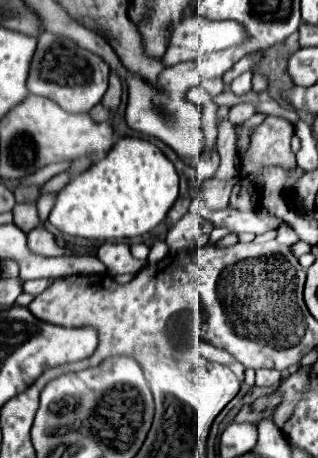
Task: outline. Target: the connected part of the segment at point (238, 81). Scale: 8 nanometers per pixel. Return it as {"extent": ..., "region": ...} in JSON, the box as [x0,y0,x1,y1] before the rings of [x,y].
{"extent":[230,73,252,95],"region":[[[242,73],[230,83],[230,91],[236,95],[242,95],[249,92],[252,87],[252,73]]]}

